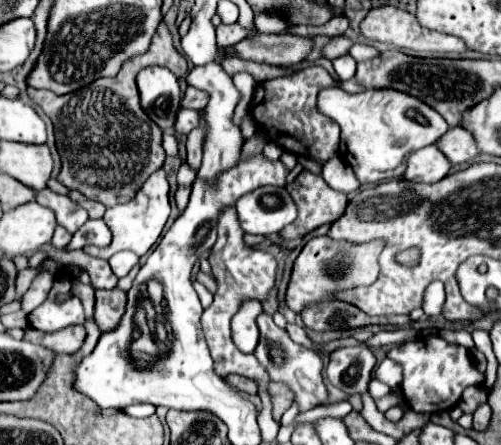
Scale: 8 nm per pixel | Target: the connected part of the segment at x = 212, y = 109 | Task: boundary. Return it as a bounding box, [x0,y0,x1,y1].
[187,63,245,179]

